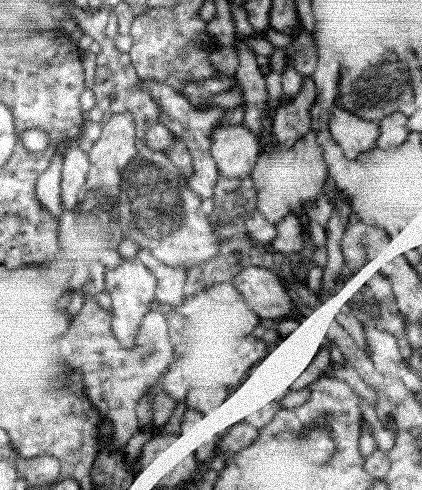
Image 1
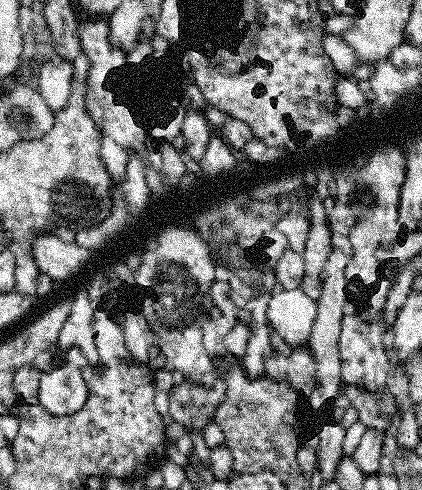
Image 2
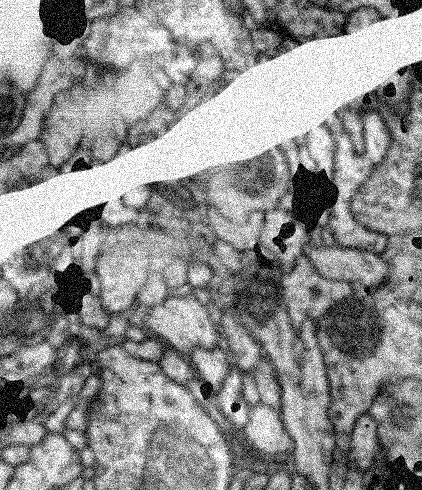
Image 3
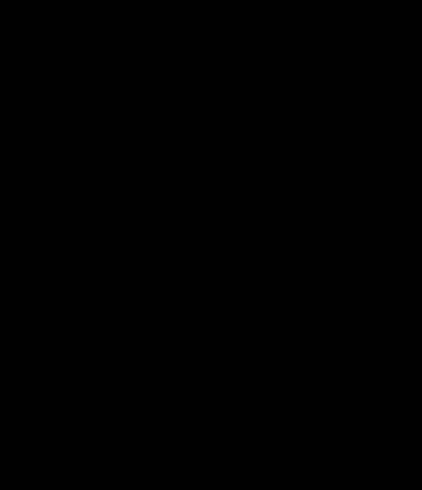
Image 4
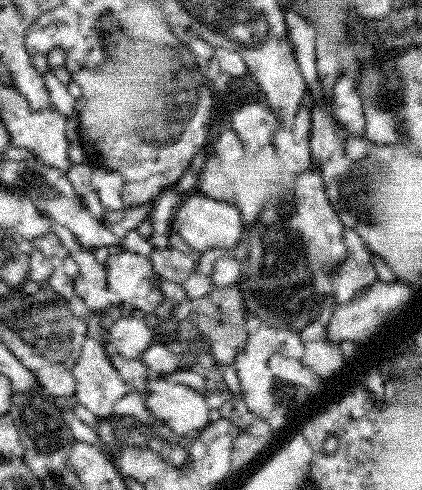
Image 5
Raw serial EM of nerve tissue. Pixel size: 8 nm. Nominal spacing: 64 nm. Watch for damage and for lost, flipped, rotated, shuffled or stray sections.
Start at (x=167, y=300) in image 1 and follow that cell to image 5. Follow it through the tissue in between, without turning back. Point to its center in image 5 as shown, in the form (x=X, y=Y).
(x=268, y=339)

